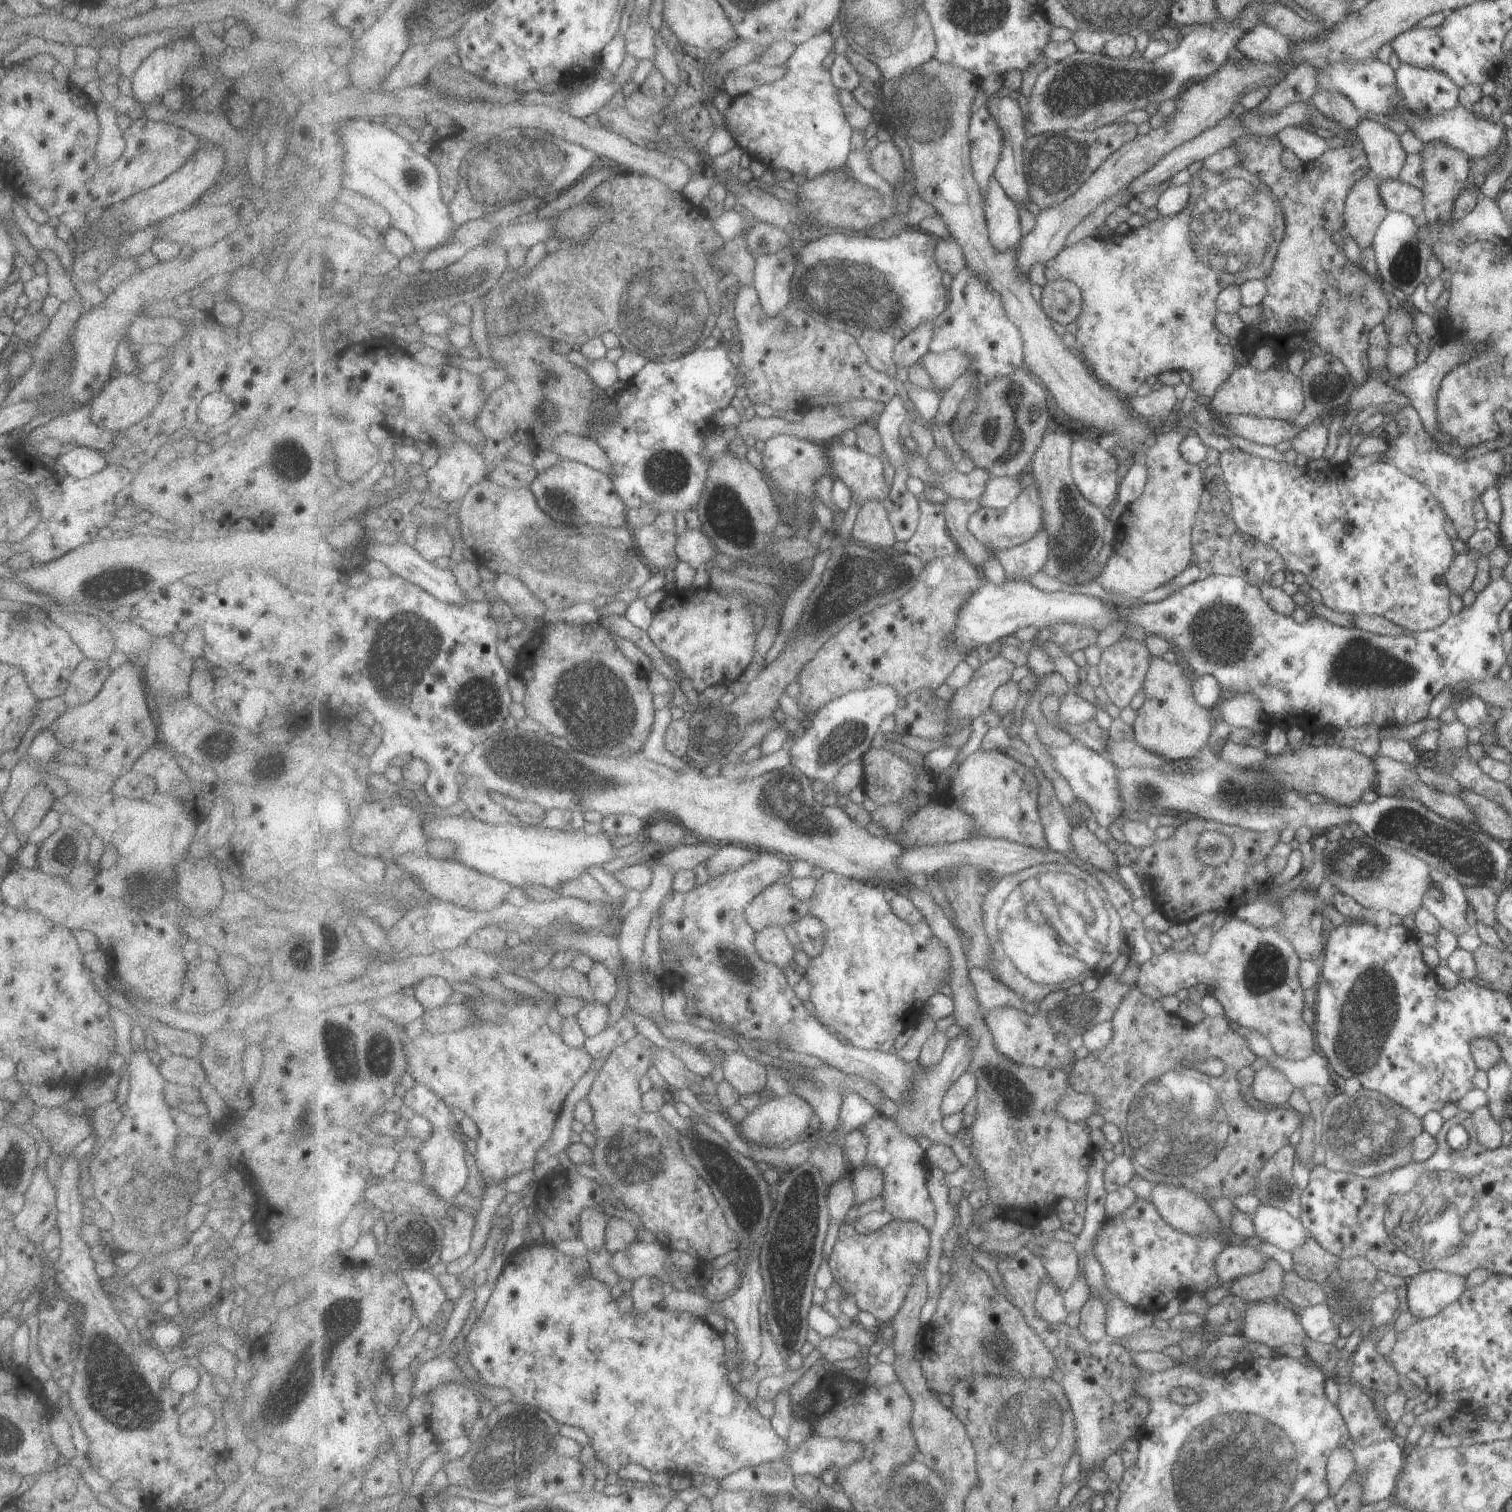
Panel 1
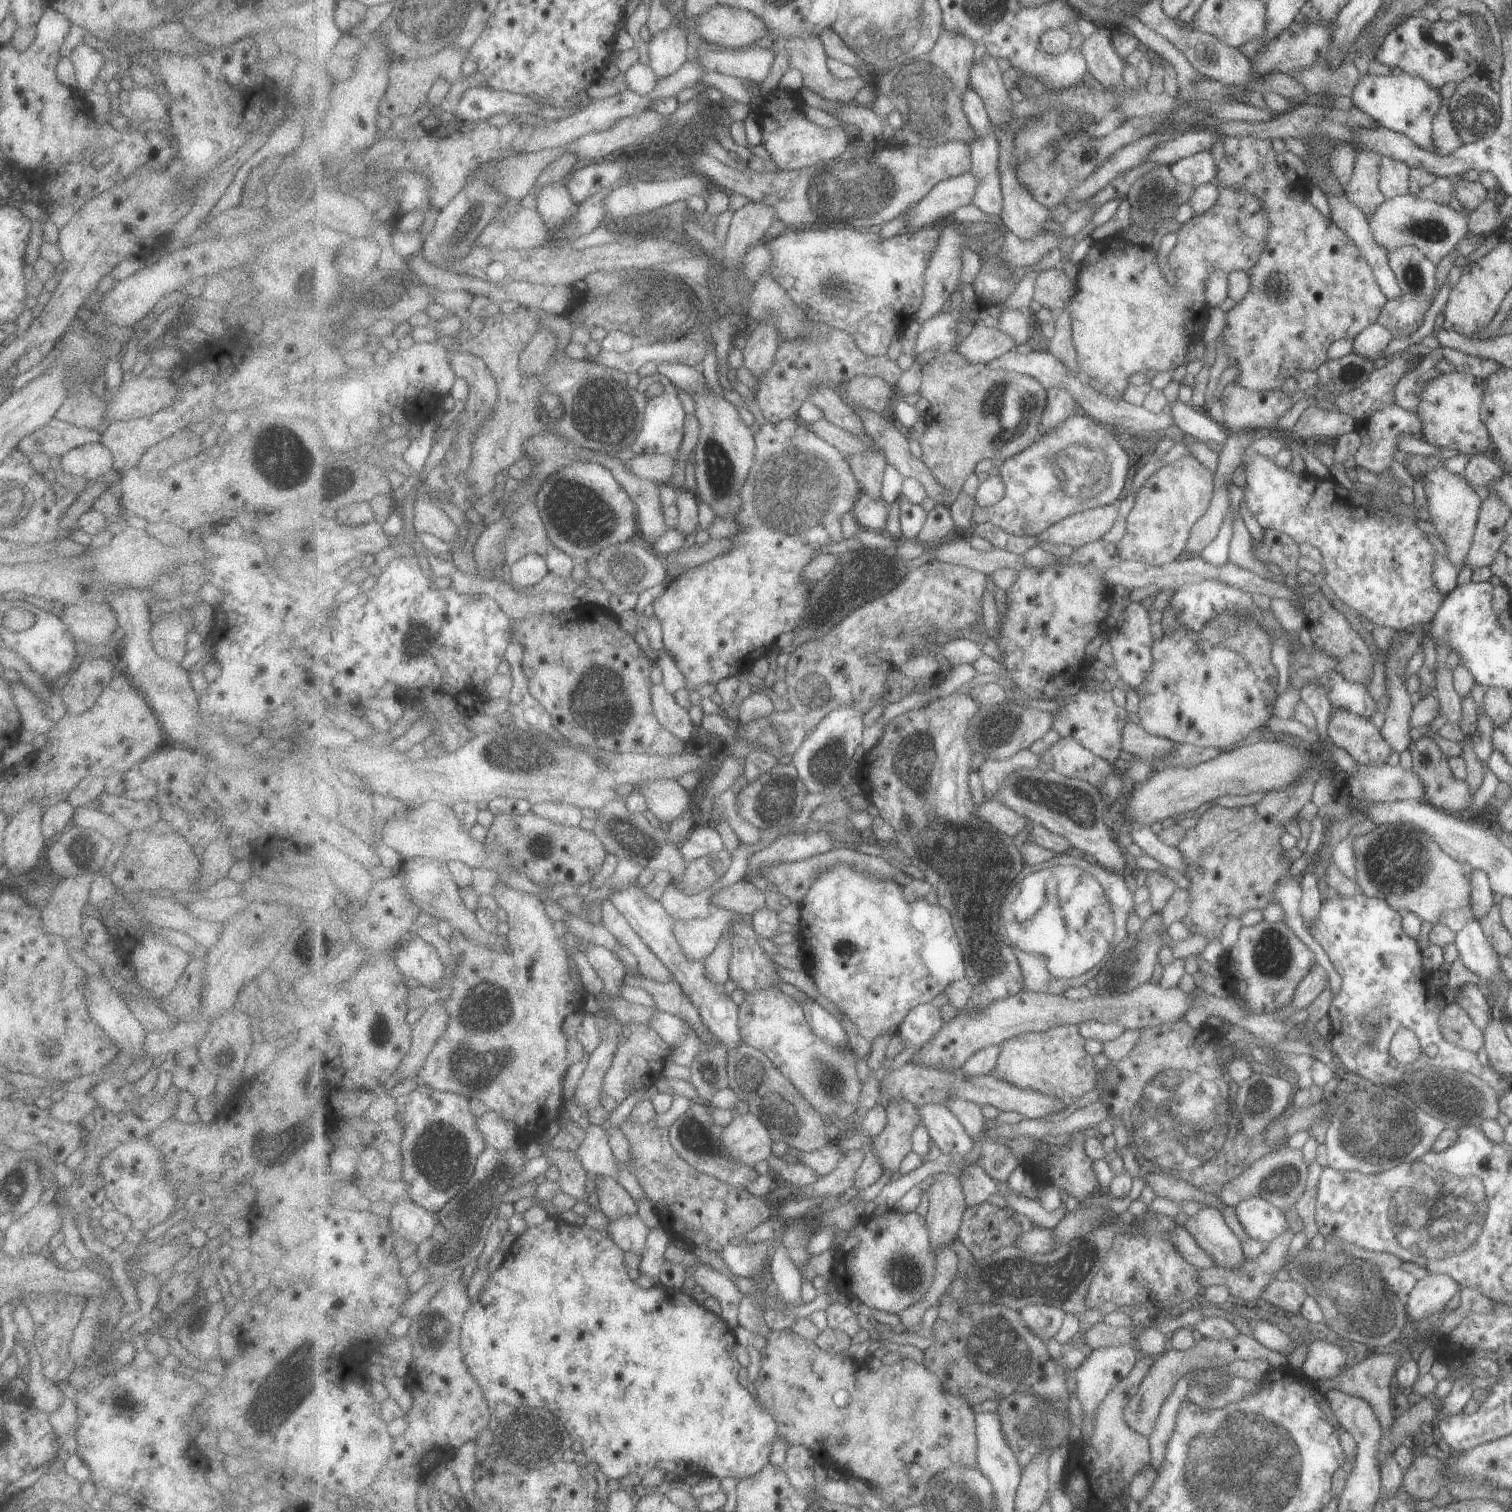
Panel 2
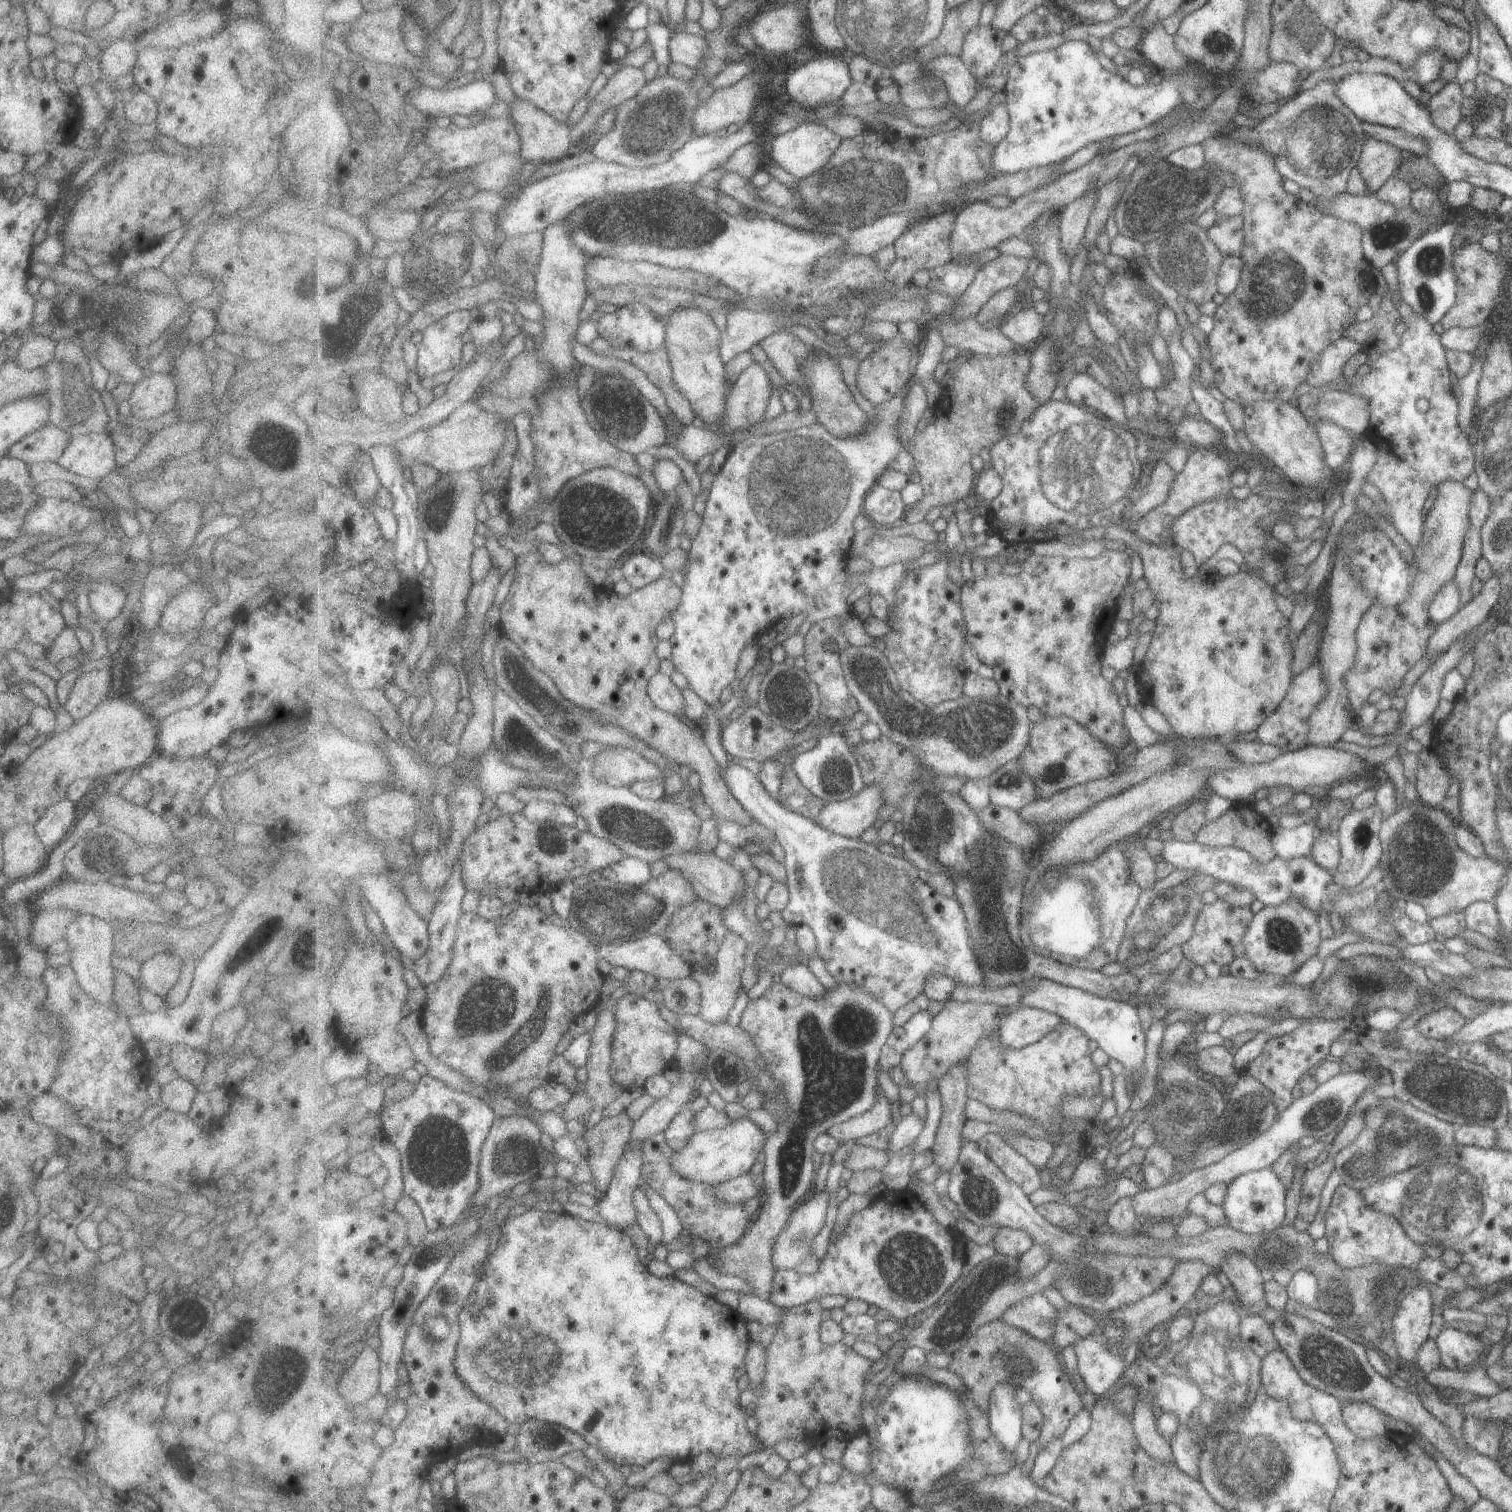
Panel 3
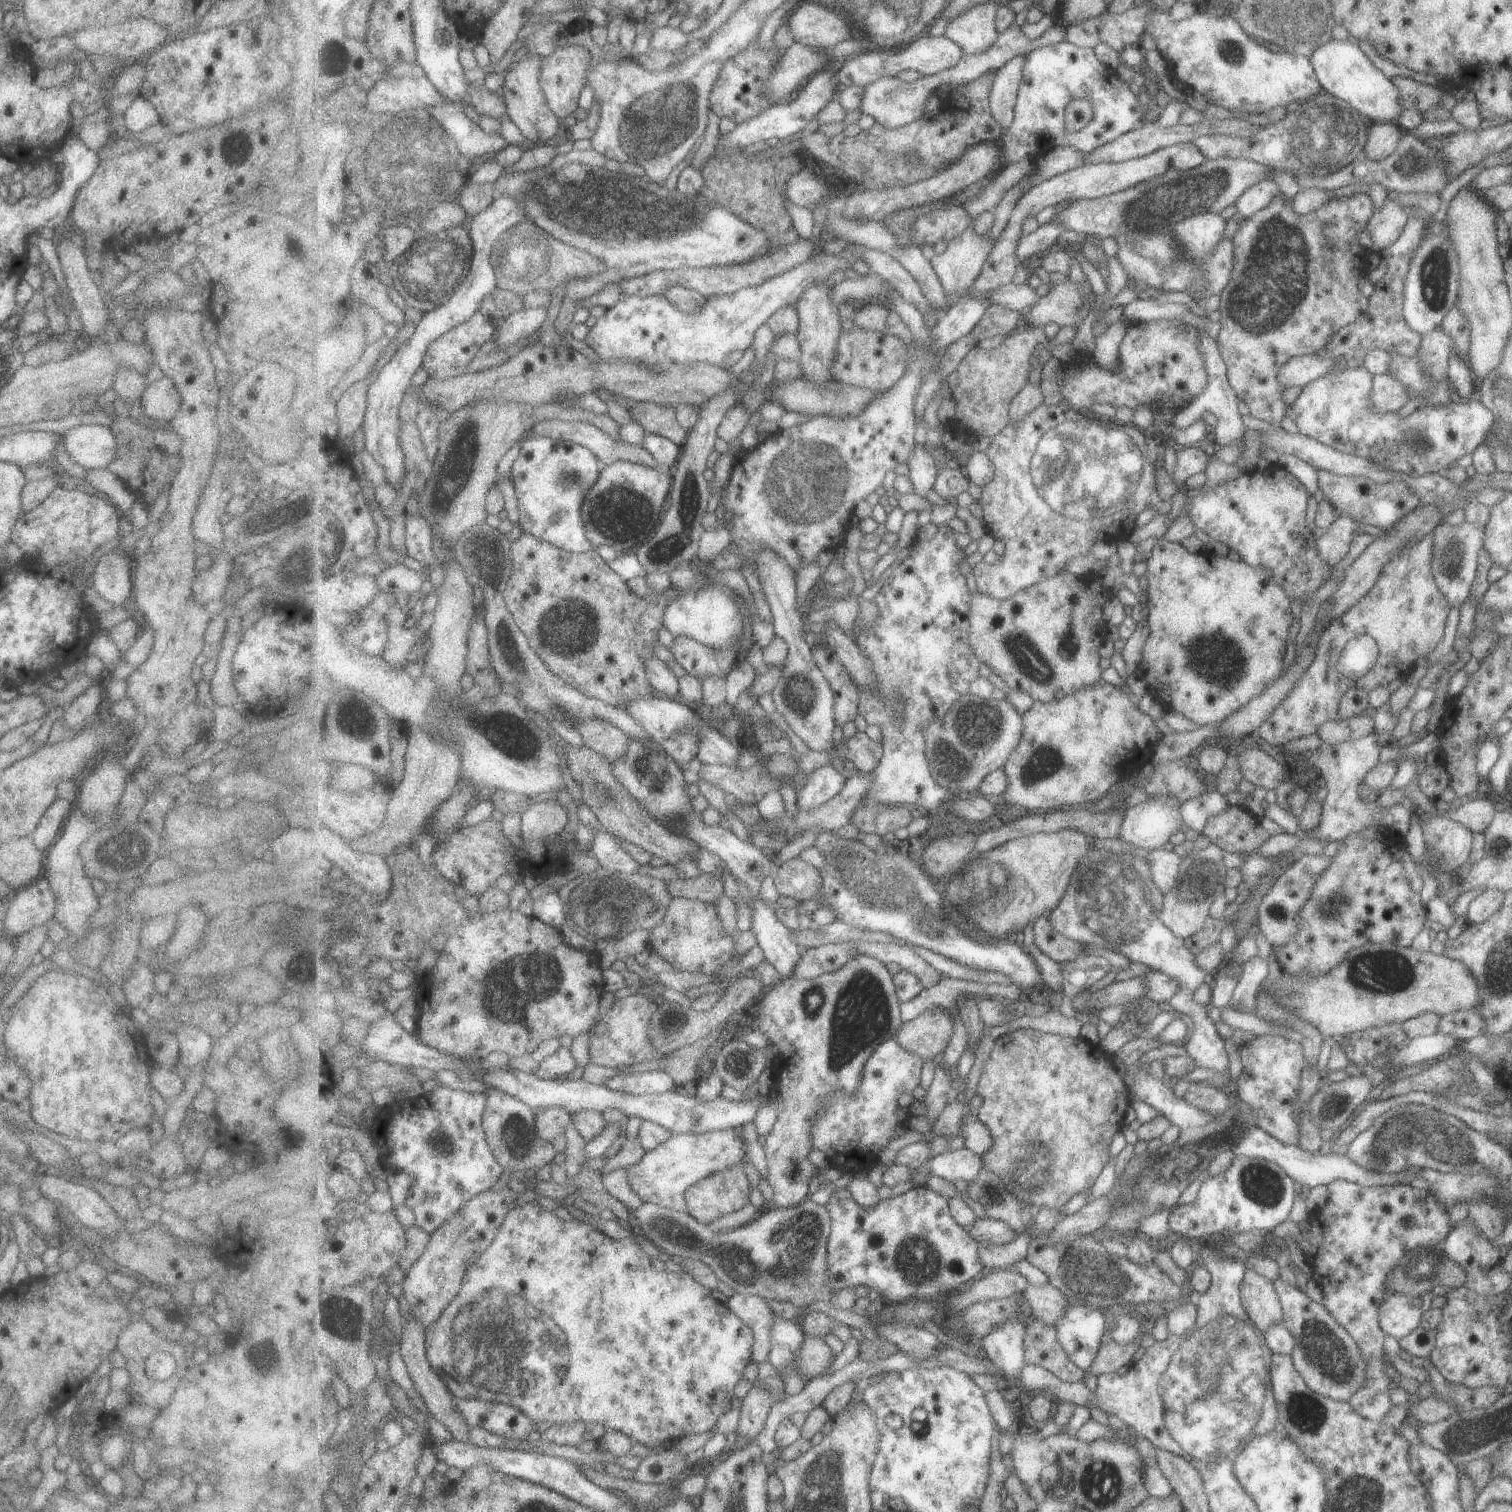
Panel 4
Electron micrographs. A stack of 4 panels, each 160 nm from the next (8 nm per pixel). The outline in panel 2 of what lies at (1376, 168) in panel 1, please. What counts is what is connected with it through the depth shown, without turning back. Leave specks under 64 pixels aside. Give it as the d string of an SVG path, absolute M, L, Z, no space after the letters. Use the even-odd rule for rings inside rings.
M1388 156L1380 158L1379 190L1386 199L1409 193L1409 173L1410 168L1404 162Z

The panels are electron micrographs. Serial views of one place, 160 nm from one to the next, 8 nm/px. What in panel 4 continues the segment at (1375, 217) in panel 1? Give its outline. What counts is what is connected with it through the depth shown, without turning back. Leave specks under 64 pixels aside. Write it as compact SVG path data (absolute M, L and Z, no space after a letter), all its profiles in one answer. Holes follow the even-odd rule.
M1397 122L1372 123L1364 148L1366 158L1373 161L1386 158L1391 152L1396 150L1404 135L1405 129Z

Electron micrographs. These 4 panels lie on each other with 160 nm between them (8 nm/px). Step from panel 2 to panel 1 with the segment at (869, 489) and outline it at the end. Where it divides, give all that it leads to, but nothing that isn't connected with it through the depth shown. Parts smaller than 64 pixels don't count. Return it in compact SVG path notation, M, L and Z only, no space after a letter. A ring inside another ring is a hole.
M870 500L860 509L855 522L853 540L897 553L897 533L882 500Z

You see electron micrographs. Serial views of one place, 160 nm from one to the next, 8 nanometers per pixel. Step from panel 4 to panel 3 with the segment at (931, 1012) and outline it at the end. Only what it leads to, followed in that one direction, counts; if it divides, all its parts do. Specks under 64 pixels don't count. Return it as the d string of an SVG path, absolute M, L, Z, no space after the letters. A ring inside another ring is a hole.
M948 1002L944 1010L935 1016L930 1032L927 1032L918 1044L910 1047L904 1055L901 1068L904 1071L905 1080L908 1083L915 1083L916 1086L915 1090L911 1091L908 1087L904 1090L905 1099L909 1099L912 1094L920 1091L928 1080L932 1078L939 1080L964 1058L972 1056L980 1041L1000 1034L1001 1022L1010 1013L1009 1007L1000 1007L992 1003Z

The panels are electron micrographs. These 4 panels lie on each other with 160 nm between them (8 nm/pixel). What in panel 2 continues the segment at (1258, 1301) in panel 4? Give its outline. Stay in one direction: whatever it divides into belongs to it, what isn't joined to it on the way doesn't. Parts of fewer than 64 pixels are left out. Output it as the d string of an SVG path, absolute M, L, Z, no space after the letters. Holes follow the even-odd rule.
M1202 1207L1196 1214L1186 1215L1182 1228L1218 1262L1218 1267L1236 1270L1246 1262L1241 1240L1228 1228L1218 1209Z

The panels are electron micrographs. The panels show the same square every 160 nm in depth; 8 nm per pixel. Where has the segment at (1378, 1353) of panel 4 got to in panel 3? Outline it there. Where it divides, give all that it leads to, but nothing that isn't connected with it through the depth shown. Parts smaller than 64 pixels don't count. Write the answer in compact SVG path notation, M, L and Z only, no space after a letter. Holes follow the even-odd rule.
M1344 1182L1332 1194L1330 1206L1325 1212L1325 1229L1328 1253L1341 1267L1351 1268L1374 1263L1410 1267L1426 1258L1427 1248L1412 1239L1408 1240L1401 1222L1395 1216L1373 1209L1365 1203L1358 1188L1353 1189ZM1366 1401L1346 1402L1343 1406L1343 1418L1351 1431L1359 1437L1369 1439L1388 1432L1385 1412Z

